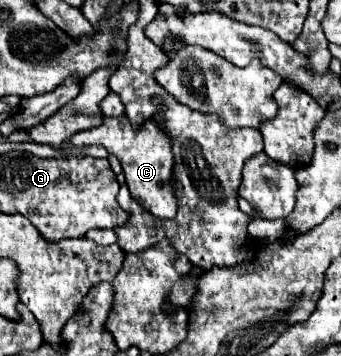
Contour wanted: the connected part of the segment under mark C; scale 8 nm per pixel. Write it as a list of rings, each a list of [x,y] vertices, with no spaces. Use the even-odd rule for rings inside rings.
[[[106,116],[98,128],[78,132],[78,136],[74,136],[74,140],[70,140],[70,144],[62,144],[62,148],[56,148],[56,150],[66,150],[70,146],[90,146],[90,144],[104,146],[110,154],[118,156],[118,160],[124,168],[126,184],[130,188],[132,198],[146,212],[154,214],[156,218],[174,218],[176,216],[178,202],[176,202],[176,194],[172,188],[172,166],[174,166],[172,144],[170,144],[170,138],[166,136],[166,130],[156,120],[148,120],[148,122],[140,124],[138,128],[134,128],[126,120],[126,116],[118,116],[118,118]]]

